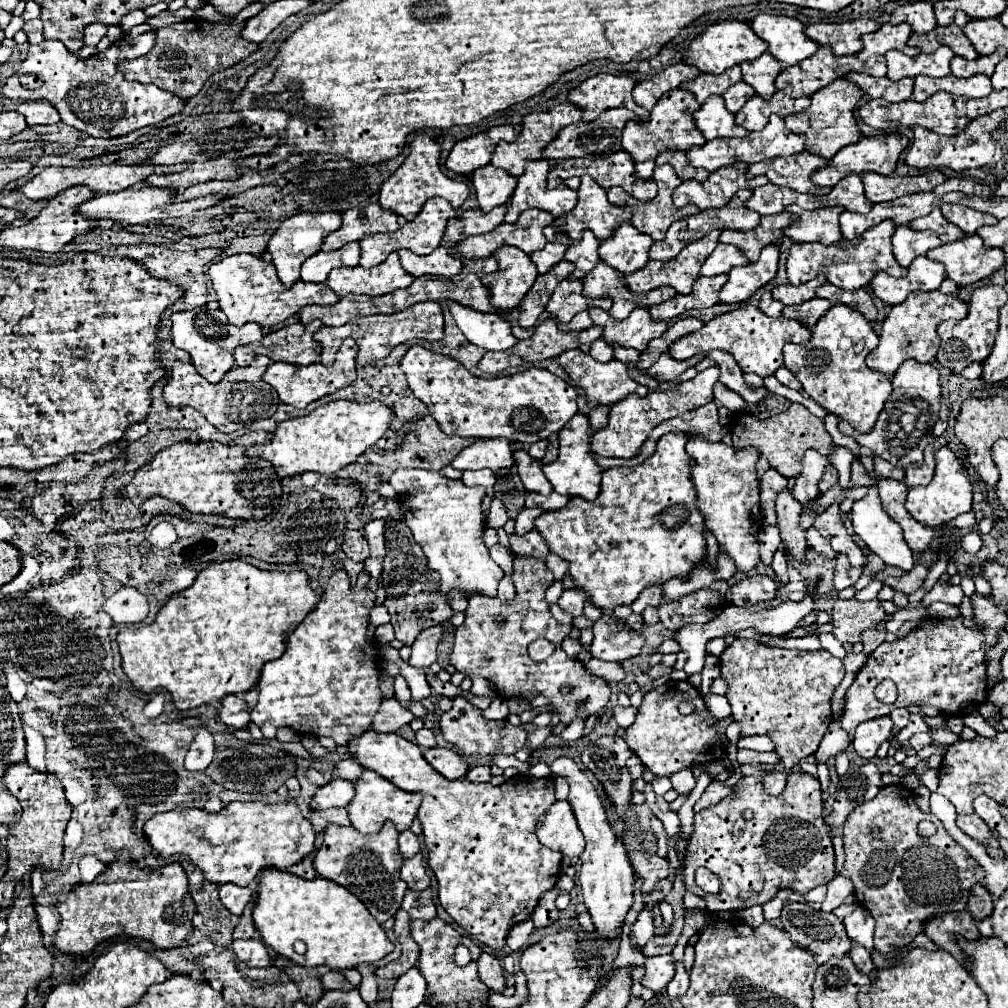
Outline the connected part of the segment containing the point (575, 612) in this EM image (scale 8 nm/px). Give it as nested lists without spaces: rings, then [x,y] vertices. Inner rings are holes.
[[[577,587],[575,589],[565,589],[561,599],[559,599],[559,605],[563,611],[571,613],[573,617],[579,617],[583,615],[583,603],[585,603],[585,591],[579,591]]]

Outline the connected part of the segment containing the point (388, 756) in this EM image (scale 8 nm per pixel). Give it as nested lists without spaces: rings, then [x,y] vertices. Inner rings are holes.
[[[367,731],[349,743],[349,751],[365,769],[379,773],[405,791],[421,793],[423,799],[417,817],[421,821],[425,847],[429,849],[427,863],[439,883],[439,903],[479,943],[501,951],[505,947],[509,929],[521,921],[527,921],[541,895],[557,883],[561,853],[543,847],[535,837],[537,819],[547,811],[551,803],[557,801],[553,779],[517,775],[501,787],[493,787],[491,783],[471,783],[467,779],[449,781],[443,775],[437,775],[437,771],[433,771],[433,767],[425,763],[419,745],[405,741],[397,733]]]

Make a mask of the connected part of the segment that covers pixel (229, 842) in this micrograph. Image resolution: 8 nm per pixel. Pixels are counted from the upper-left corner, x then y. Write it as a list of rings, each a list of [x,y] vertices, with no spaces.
[[[295,801],[287,803],[231,803],[223,807],[219,813],[207,813],[203,809],[175,809],[169,813],[153,815],[145,823],[145,835],[155,851],[159,851],[159,857],[171,857],[171,855],[187,855],[193,859],[193,863],[203,871],[205,879],[209,883],[225,885],[235,883],[239,887],[251,885],[257,875],[263,869],[275,867],[275,869],[287,869],[301,859],[305,859],[309,853],[315,851],[315,831],[309,819],[305,819],[297,807]]]

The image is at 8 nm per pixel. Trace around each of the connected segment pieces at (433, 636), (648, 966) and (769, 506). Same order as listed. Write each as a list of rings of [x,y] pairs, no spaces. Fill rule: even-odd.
[[[433,625],[429,629],[423,629],[411,647],[413,653],[411,653],[409,665],[425,669],[431,663],[435,663],[437,661],[435,649],[437,649],[437,643],[441,641],[441,637],[443,637],[443,625]]]
[[[659,955],[659,957],[649,957],[645,961],[645,975],[641,979],[641,985],[651,989],[653,993],[663,991],[667,983],[675,975],[675,961],[671,955]]]
[[[769,469],[761,477],[761,511],[767,525],[775,523],[775,497],[777,491],[783,491],[787,487],[787,479],[781,477],[775,469]]]

